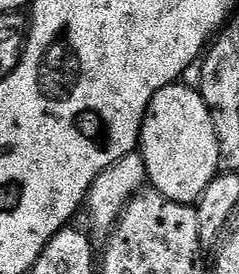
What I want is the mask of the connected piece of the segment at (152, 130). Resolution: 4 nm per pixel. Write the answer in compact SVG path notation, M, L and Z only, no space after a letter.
M176 82L157 90L143 119L141 155L149 184L173 202L194 205L221 172L221 149L215 117L194 87Z

